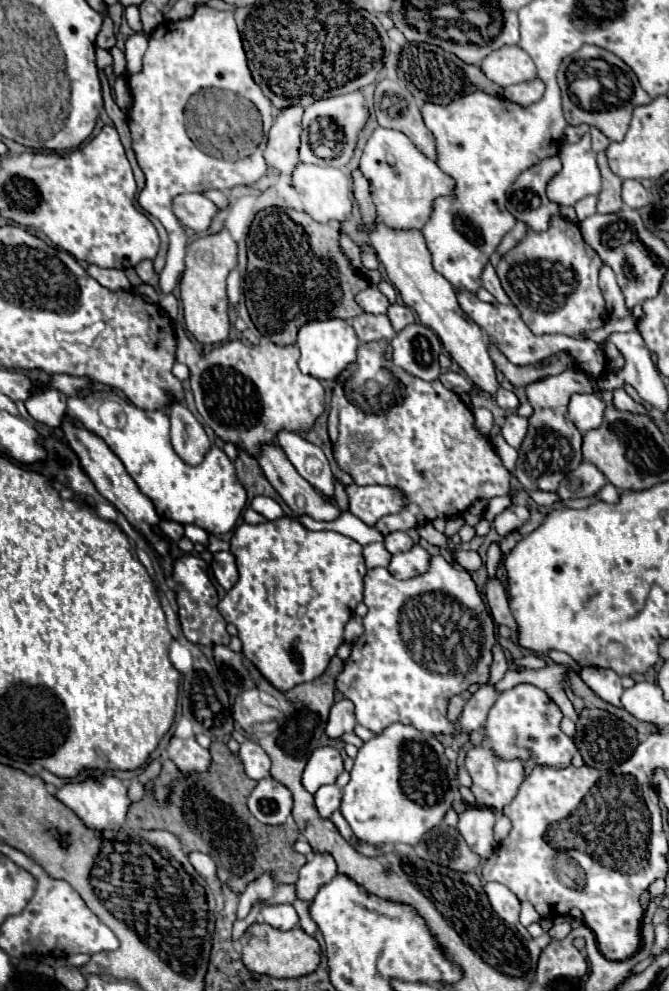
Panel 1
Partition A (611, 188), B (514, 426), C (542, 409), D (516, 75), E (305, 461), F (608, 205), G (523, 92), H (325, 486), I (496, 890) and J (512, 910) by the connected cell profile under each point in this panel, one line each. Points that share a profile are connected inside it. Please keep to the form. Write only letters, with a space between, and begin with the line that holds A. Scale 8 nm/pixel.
A F
B
C
D
E H
G
I J

